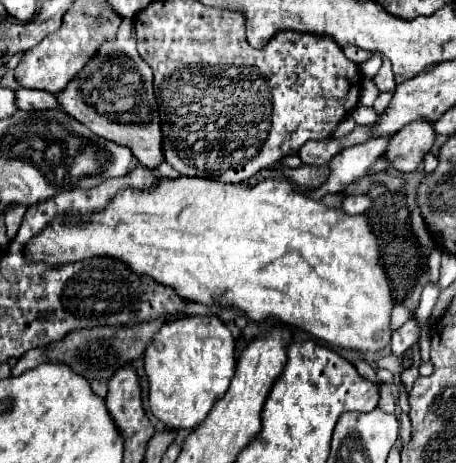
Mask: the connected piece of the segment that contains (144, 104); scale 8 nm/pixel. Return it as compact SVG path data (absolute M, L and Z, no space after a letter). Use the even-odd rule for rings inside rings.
M124 18L115 40L103 42L85 68L55 98L65 114L85 124L93 134L127 146L141 166L157 170L165 160L161 118L153 92L153 72L139 56L136 41L133 20Z

